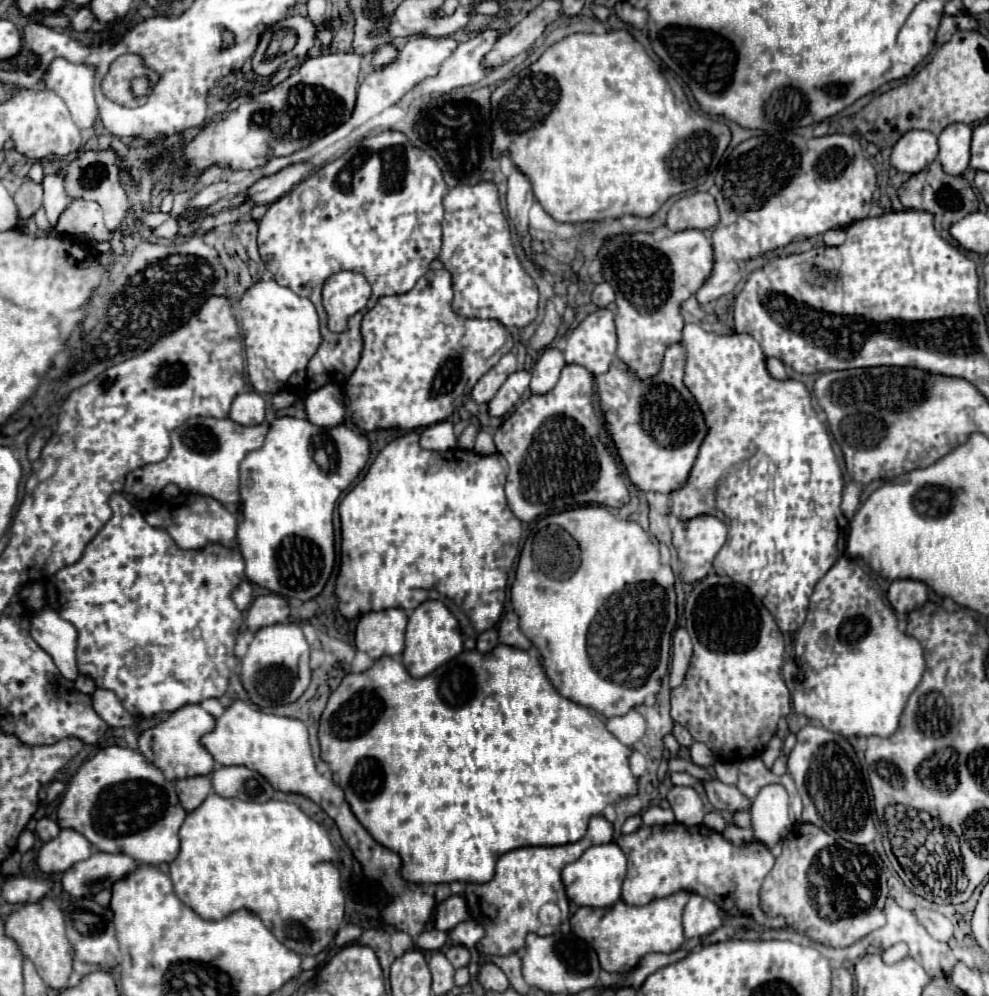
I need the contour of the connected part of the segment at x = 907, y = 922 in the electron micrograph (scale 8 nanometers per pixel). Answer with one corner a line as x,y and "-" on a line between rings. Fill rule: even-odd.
892,898
886,900
886,906
884,906
884,914
886,914
886,926
874,930
872,934
868,934
868,942
878,948
878,950
886,950
890,948
892,944
898,944
898,942
906,942
908,948
910,948
910,956
914,960
918,960
918,964
922,964
922,968
926,970
926,974
930,978
948,978
956,966
956,956
952,954
950,946
944,944
944,942
938,942
934,940
926,928
922,924
918,924
916,916
910,912
910,910
904,910
900,908

